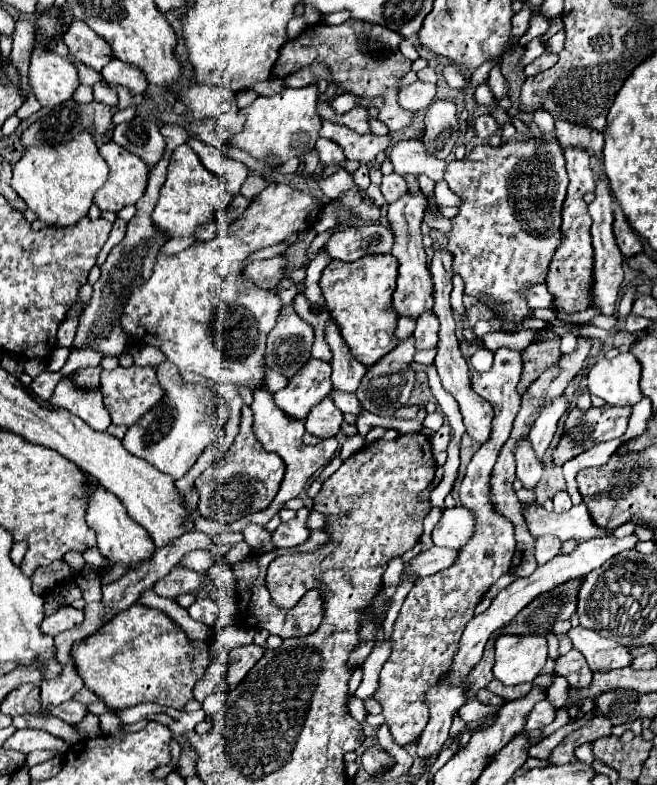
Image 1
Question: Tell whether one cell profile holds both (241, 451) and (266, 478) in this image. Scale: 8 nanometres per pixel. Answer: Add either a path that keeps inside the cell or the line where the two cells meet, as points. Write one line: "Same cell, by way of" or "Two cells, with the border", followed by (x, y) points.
Same cell, by way of (247, 462), (254, 468)

